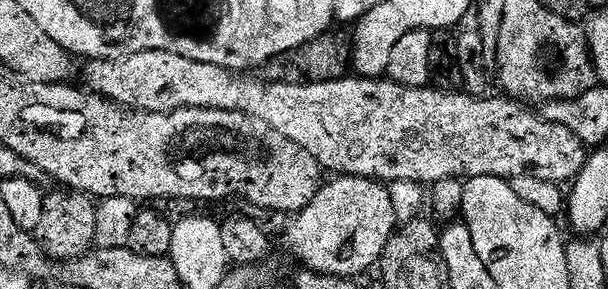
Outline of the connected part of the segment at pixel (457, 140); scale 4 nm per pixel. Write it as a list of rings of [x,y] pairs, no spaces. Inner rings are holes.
[[[157,50],[138,52],[116,61],[92,60],[85,66],[88,66],[84,70],[88,77],[87,89],[129,110],[145,110],[151,114],[169,114],[186,108],[242,112],[270,124],[274,132],[282,132],[282,136],[286,136],[286,140],[294,140],[298,148],[306,148],[306,152],[318,160],[321,168],[333,170],[331,173],[336,176],[374,178],[385,184],[433,184],[447,178],[464,180],[478,176],[511,180],[518,176],[530,176],[568,184],[582,172],[589,155],[584,142],[578,140],[570,128],[548,122],[539,113],[527,114],[519,101],[507,96],[472,98],[463,92],[435,88],[409,90],[397,82],[359,76],[345,76],[322,84],[278,84],[265,82],[260,76],[245,76],[221,66]]]

